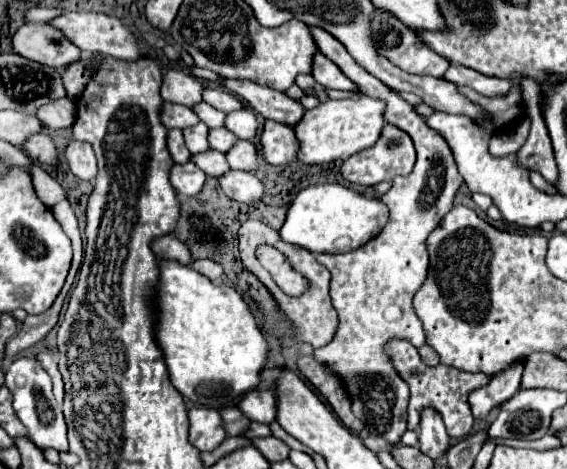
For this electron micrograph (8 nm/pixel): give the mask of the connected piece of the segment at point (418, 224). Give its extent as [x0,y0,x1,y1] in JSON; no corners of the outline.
[309,27,463,443]

